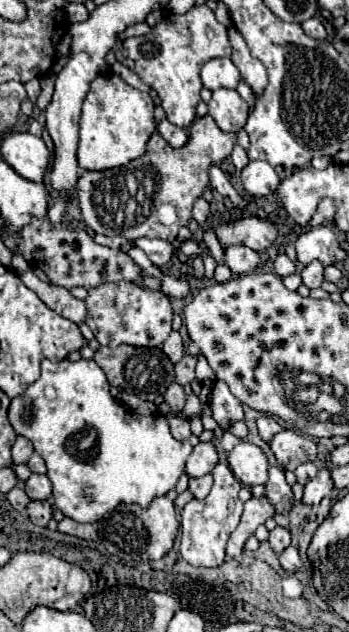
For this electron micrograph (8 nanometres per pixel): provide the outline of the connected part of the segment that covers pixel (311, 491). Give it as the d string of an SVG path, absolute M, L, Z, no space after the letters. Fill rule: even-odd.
M321 468L319 474L313 480L309 480L309 484L305 484L303 504L305 506L317 506L331 490L333 490L333 484L329 480L329 470Z

